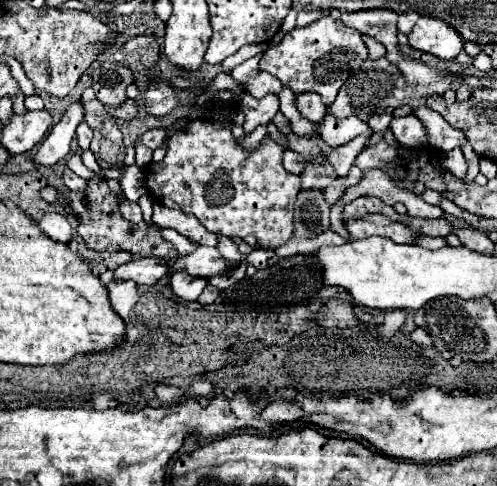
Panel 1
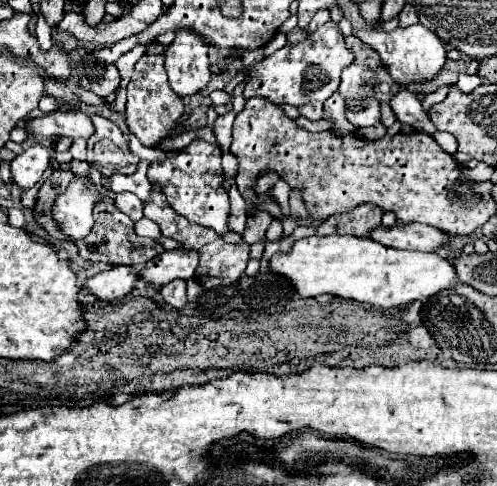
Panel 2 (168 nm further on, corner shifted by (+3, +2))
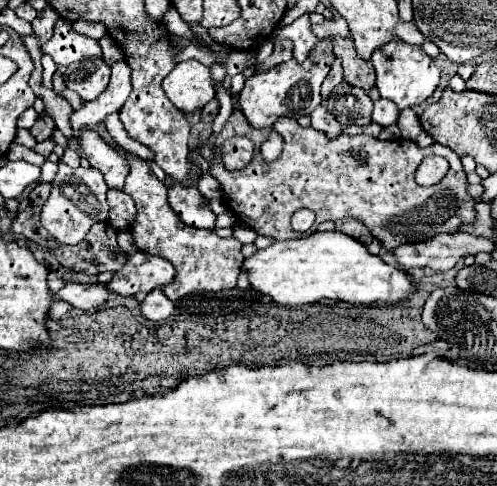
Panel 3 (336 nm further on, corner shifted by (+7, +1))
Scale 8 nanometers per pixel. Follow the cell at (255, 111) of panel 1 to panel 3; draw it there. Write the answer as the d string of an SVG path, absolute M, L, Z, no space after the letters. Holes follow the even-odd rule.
M233 110L227 124L219 136L209 136L207 140L197 140L197 148L211 146L213 164L209 174L221 184L225 204L245 226L253 228L257 234L289 240L301 238L303 234L291 228L291 216L299 208L309 208L315 212L317 220L313 230L325 220L355 218L361 220L373 238L377 238L387 252L393 252L401 244L423 242L441 232L457 232L461 222L471 222L475 218L475 200L467 192L467 178L459 156L441 146L431 144L429 148L419 148L413 140L391 140L383 142L371 136L349 136L343 134L337 140L327 140L315 128L303 128L297 120L279 118L273 128L285 142L281 156L275 162L265 162L259 152L255 152L255 162L239 172L227 172L219 158L219 142L231 136L249 136L257 146L261 146L269 130L257 130L249 126L239 110ZM437 154L449 162L447 176L429 188L415 182L415 170L421 160Z

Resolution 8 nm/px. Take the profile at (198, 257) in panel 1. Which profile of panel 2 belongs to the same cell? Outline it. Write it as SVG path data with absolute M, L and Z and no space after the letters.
M175 249L175 251L165 251L151 259L143 269L141 269L141 279L155 283L157 287L167 285L173 279L191 279L195 277L199 263L199 255L189 251L189 249Z

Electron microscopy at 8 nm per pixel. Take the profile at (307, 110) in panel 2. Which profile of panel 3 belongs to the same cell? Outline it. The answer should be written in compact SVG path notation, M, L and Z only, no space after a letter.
M319 104L313 112L311 112L311 126L317 128L319 132L327 134L329 138L339 138L343 134L343 126L327 112L327 108L323 104Z

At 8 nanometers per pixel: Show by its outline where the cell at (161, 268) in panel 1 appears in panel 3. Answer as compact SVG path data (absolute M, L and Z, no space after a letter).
M67 282L57 294L57 300L63 300L67 304L71 304L73 308L85 308L85 310L93 310L93 308L101 308L105 304L109 296L109 290L105 288L105 284L73 284Z

